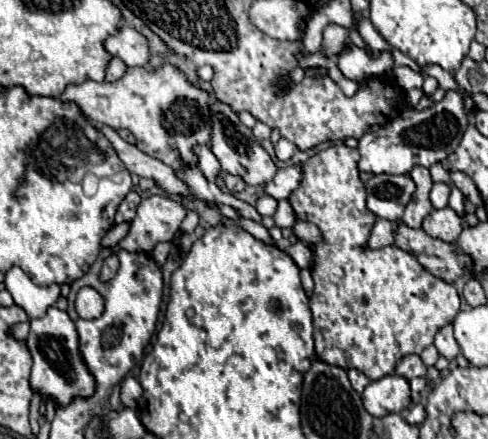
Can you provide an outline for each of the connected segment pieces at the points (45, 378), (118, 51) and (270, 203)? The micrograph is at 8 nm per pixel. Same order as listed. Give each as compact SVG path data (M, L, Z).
M51 306L43 318L31 320L31 330L27 336L27 346L33 354L33 368L31 368L31 388L51 396L55 404L67 406L75 396L89 396L95 390L93 376L89 374L79 346L77 346L77 328L67 312Z
M121 24L117 34L105 40L105 50L111 56L121 58L127 66L145 66L149 60L147 40L127 24Z
M269 196L259 198L259 214L261 216L273 216L275 210L277 210L277 200L275 198L269 198Z

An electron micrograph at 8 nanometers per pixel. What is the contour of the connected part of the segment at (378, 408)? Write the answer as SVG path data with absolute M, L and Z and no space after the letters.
M389 374L371 382L361 396L365 410L377 418L383 418L391 412L401 412L411 404L409 382L397 374Z

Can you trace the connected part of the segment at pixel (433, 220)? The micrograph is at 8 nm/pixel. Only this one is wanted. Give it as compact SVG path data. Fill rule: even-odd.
M445 206L439 210L435 208L431 214L425 216L423 230L429 236L439 238L443 242L455 242L463 230L463 220L451 206Z

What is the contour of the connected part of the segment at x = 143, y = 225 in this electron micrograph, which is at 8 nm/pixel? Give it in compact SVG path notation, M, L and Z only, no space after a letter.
M154 195L145 198L137 208L129 234L119 242L119 248L129 252L151 254L159 242L169 242L177 234L187 208L169 196Z

